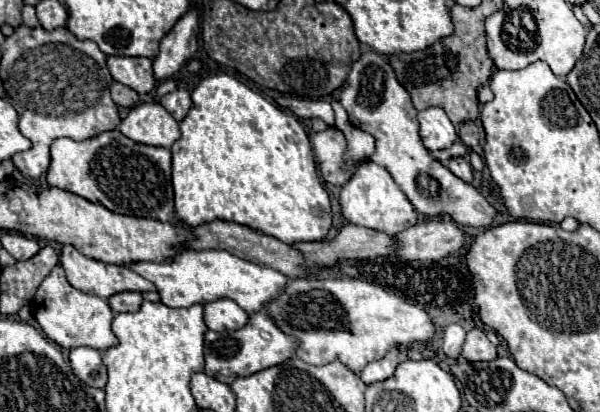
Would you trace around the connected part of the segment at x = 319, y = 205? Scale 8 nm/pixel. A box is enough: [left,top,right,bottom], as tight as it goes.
[172,73,332,245]

